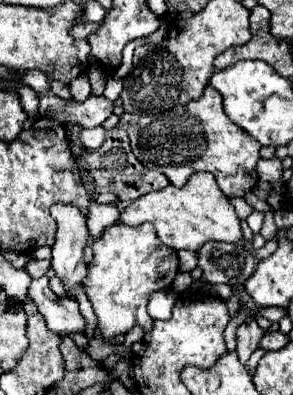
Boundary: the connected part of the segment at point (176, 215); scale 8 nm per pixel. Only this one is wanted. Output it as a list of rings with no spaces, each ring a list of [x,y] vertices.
[[[192,174],[184,188],[166,186],[164,190],[156,190],[152,194],[140,196],[136,202],[126,206],[120,214],[120,222],[126,226],[140,226],[142,222],[154,224],[158,238],[162,244],[172,250],[190,250],[198,252],[206,242],[230,242],[236,244],[242,240],[240,218],[236,216],[228,196],[224,196],[212,174]]]

